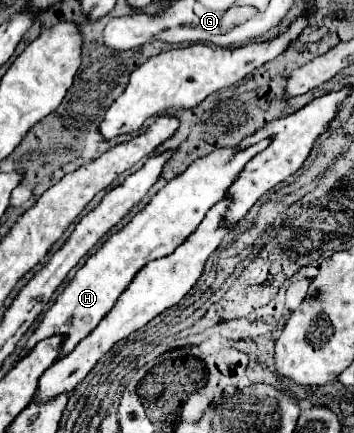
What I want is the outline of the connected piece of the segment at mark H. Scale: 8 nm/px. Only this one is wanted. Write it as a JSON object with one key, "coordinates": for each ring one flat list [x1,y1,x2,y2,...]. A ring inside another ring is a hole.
{"coordinates":[[260,141,244,151,232,149,218,149,198,161,194,161,182,175,168,181,152,199,150,203,140,209,132,221,118,233,110,235,108,241,88,257,86,265,80,267,74,275,74,279,68,283,68,287,58,295,56,303,46,311,40,327,34,331,34,335,26,341,22,347,18,359,28,355,32,347,52,335,62,337,62,355,64,357,70,349,74,349,100,321,102,317,114,307,116,299,122,295,122,291,130,285,134,275,152,259,160,259,170,255,178,245,182,245,190,233,196,231,204,215,210,211,214,203,222,199,226,189,234,183,238,173,244,169,244,165,260,153,268,141]]}

